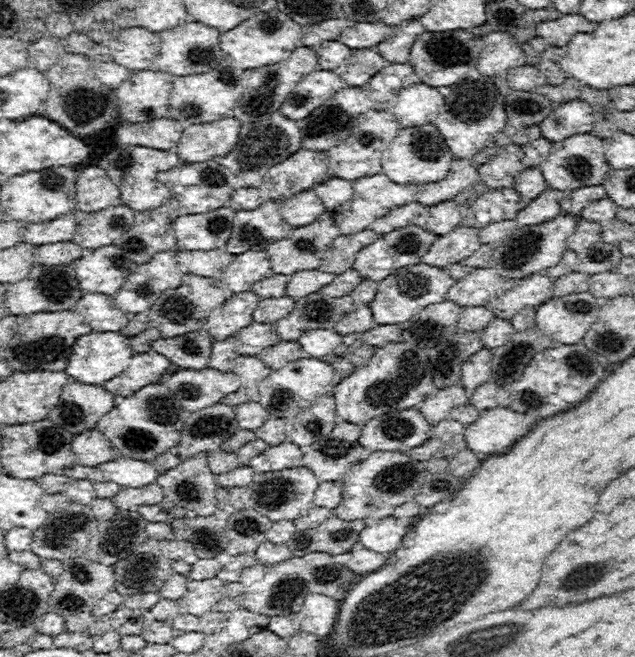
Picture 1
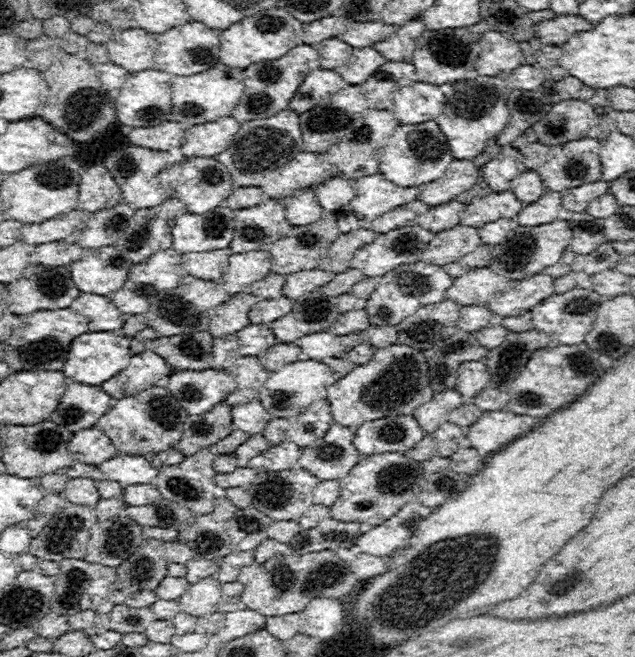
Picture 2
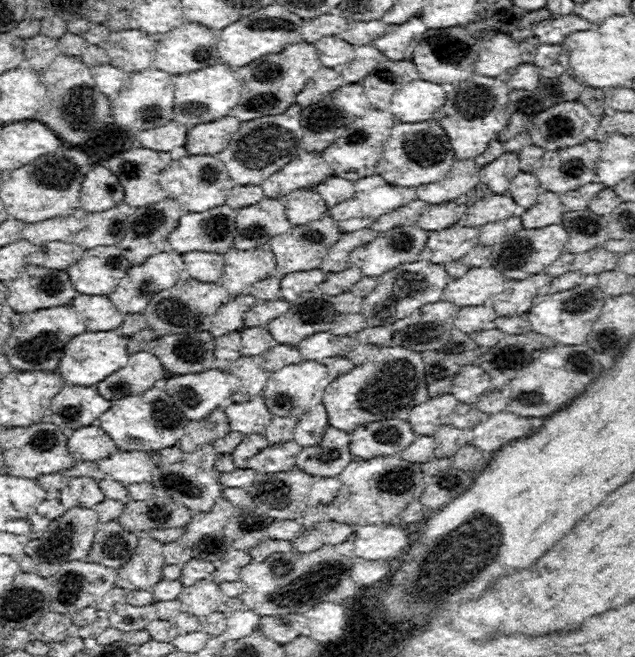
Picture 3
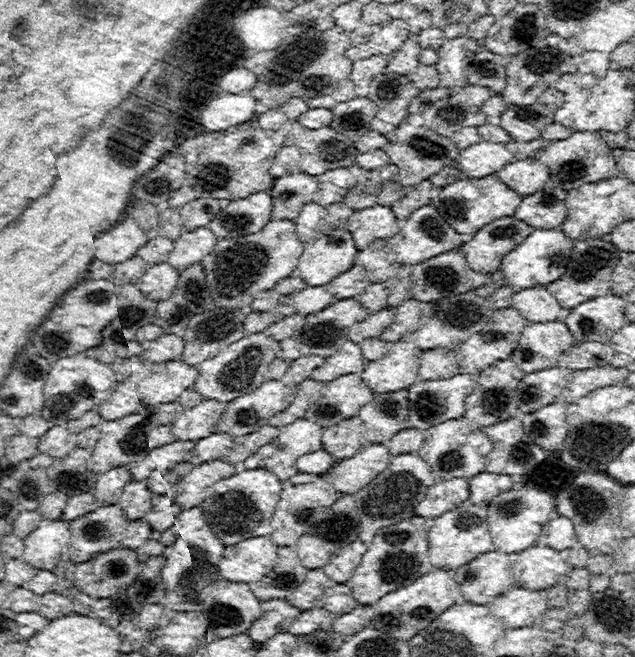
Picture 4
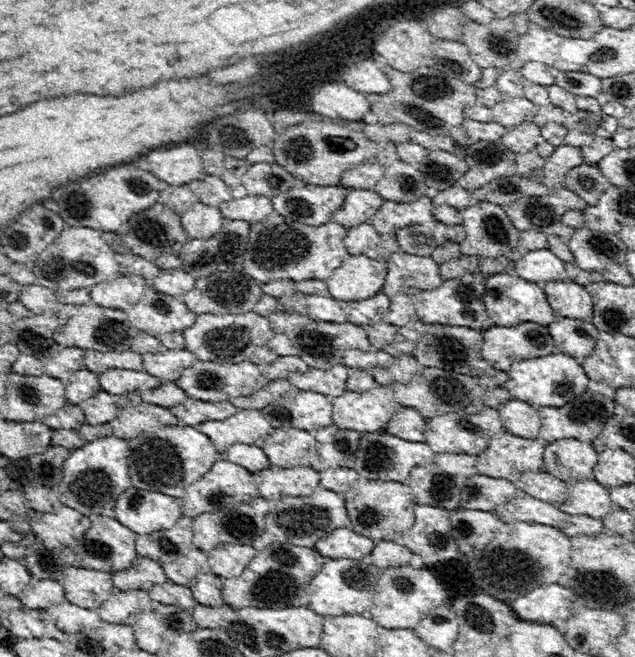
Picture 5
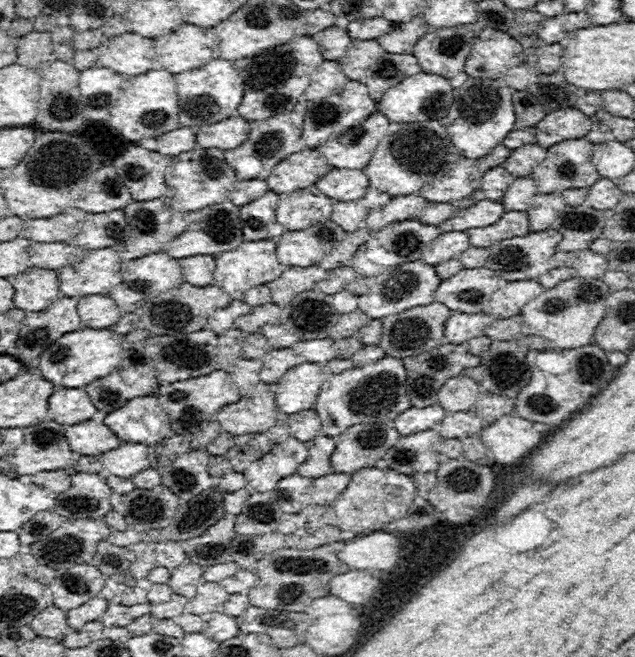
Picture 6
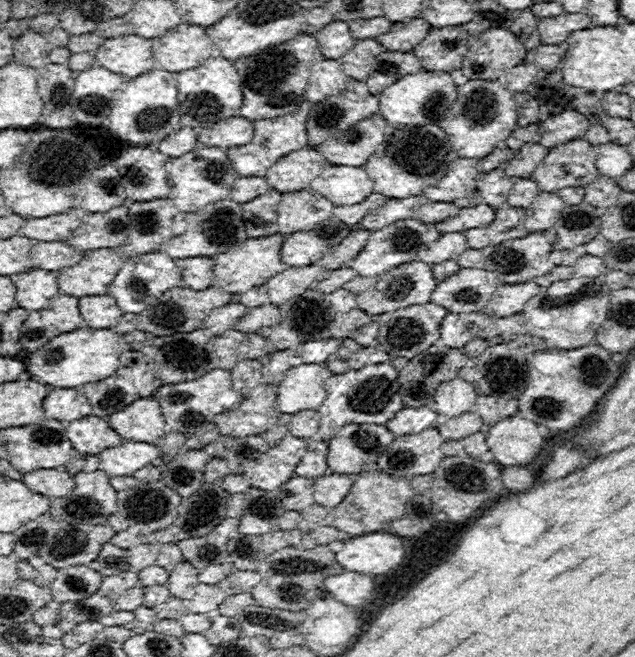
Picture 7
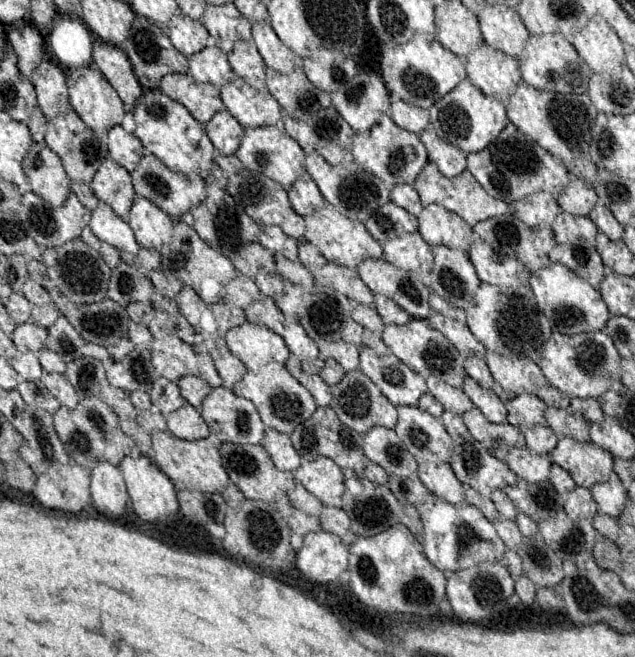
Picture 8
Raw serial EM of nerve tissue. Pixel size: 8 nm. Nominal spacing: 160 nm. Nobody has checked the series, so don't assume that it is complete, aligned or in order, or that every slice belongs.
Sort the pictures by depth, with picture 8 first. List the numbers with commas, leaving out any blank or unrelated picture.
8, 7, 6, 5, 4, 3, 2, 1

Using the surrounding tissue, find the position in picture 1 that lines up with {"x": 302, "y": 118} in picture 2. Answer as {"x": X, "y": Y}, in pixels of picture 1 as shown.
{"x": 302, "y": 118}

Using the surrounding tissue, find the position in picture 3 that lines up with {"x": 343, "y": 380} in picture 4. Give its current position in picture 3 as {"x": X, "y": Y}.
{"x": 298, "y": 265}

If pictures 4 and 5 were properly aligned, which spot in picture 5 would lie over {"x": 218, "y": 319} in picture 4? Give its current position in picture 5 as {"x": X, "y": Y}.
{"x": 232, "y": 284}

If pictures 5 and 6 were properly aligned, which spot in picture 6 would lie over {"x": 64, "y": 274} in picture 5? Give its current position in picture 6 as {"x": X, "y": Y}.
{"x": 575, "y": 295}

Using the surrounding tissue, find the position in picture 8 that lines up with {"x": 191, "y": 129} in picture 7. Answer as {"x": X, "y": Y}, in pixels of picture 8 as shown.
{"x": 426, "y": 119}

